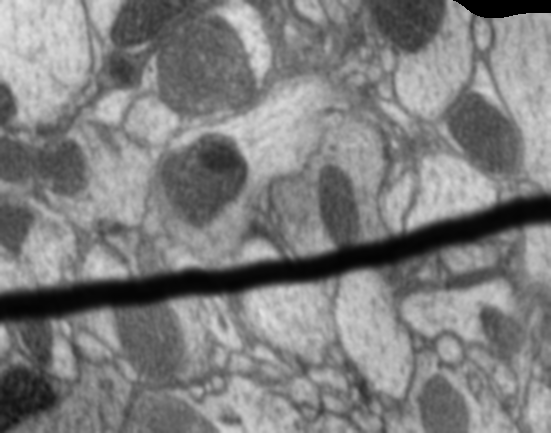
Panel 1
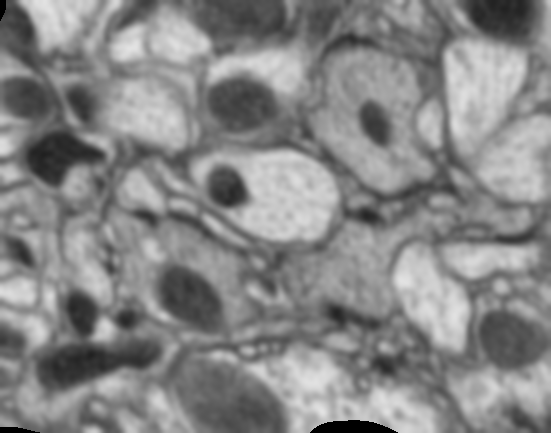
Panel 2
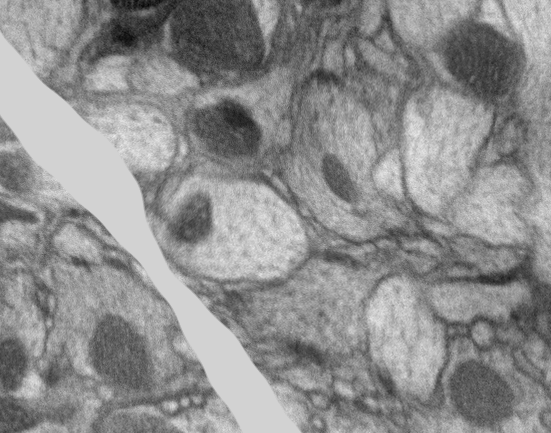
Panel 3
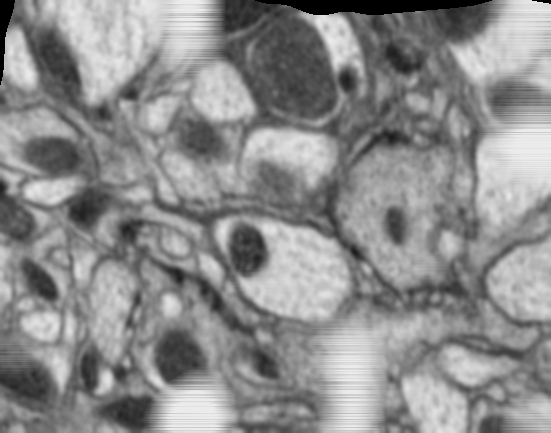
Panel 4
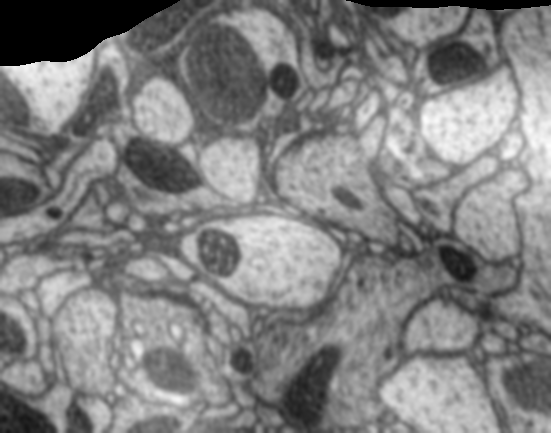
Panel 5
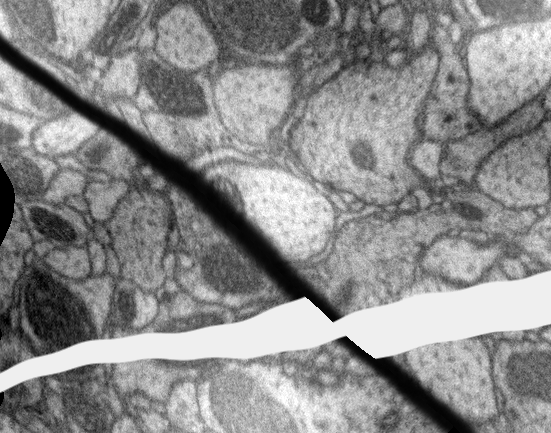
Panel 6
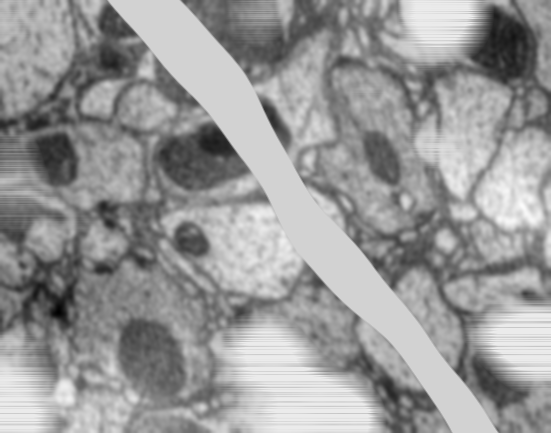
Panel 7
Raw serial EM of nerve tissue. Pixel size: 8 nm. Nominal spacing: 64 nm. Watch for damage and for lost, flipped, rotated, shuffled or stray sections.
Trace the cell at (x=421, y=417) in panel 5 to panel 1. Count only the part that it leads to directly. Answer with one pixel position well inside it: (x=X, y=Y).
(x=378, y=350)

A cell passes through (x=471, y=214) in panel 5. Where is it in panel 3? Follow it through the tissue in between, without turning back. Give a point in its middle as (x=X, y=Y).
(x=487, y=215)

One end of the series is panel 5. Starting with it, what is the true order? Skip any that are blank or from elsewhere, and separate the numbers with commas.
5, 6, 4, 2, 3, 7, 1

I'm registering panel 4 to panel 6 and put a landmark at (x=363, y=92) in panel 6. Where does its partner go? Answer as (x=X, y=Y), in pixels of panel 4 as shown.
(x=392, y=167)

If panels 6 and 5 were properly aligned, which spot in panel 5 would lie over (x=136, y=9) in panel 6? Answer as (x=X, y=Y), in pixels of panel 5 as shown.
(x=111, y=94)

